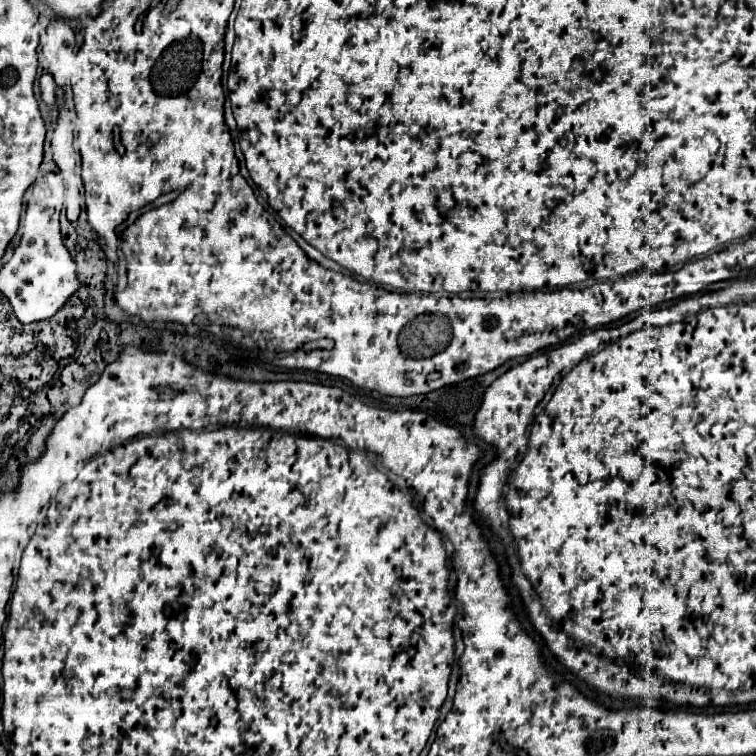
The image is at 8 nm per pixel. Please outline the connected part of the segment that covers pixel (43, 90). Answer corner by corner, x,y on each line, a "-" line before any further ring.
44,73
40,77
40,97
48,107
56,105
56,83
50,73

